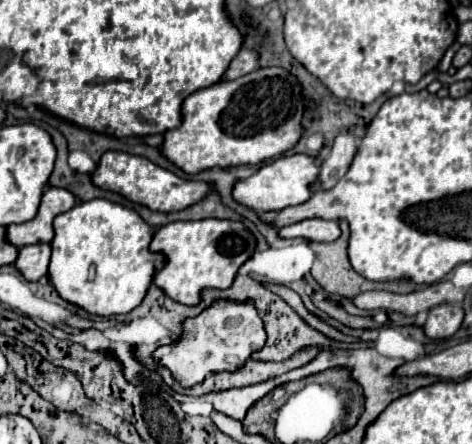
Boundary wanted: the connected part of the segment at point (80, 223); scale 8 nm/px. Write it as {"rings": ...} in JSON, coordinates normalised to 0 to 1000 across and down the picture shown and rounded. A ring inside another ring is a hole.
{"rings":[[[197,448],[159,462],[155,471],[117,489],[117,534],[108,543],[112,574],[104,597],[104,628],[121,660],[197,709],[273,705],[299,687],[324,619],[354,592],[345,570],[324,570],[316,547],[324,516],[299,484],[265,462]],[[201,597],[201,624],[189,628],[189,601]]]}

